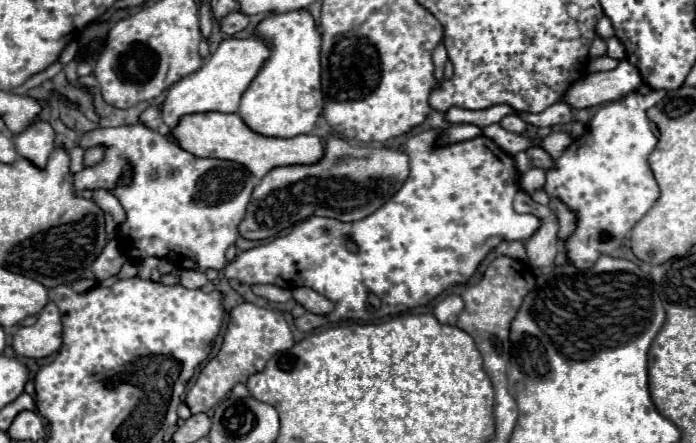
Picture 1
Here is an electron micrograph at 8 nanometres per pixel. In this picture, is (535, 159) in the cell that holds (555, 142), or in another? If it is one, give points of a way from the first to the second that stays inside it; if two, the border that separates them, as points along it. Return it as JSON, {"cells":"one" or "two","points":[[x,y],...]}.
{"cells":"two","points":[[537,144],[544,151],[546,151],[546,153],[548,153],[548,155],[550,155],[550,157],[553,160],[555,160]]}

